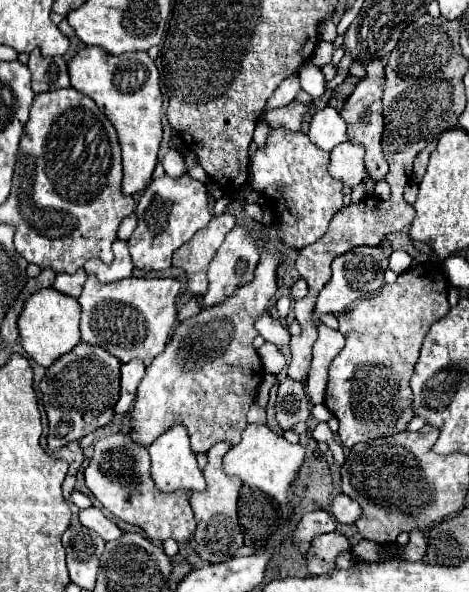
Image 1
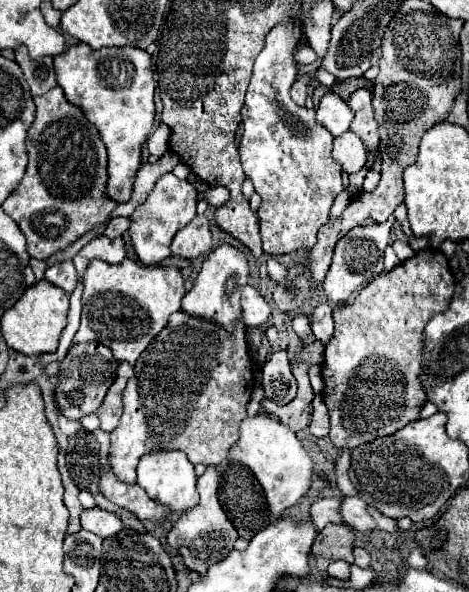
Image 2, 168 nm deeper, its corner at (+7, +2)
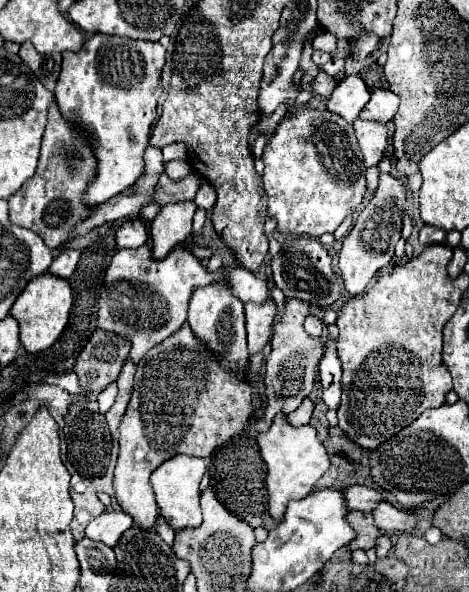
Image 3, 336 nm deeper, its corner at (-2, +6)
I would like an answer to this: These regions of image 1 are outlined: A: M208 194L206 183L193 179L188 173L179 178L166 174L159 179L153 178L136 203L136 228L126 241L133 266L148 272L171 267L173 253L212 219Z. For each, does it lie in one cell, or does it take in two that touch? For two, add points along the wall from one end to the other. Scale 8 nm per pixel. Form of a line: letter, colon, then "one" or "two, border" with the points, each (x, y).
A: one

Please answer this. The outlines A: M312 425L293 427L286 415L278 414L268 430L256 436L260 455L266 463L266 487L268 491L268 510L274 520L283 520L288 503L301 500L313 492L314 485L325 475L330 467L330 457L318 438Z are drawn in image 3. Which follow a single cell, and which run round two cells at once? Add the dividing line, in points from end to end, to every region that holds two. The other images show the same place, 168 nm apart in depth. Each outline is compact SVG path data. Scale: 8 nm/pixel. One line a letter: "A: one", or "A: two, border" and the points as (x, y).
A: one

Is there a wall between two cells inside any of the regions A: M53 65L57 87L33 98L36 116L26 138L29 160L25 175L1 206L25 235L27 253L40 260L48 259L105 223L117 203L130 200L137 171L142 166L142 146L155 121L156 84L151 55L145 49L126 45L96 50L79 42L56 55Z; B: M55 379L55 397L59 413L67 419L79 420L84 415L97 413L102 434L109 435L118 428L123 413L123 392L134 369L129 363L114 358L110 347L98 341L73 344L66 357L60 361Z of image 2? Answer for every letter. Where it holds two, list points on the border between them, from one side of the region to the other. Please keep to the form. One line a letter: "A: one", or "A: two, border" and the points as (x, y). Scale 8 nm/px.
A: two, border (57, 86), (97, 131), (106, 152), (107, 179), (103, 192), (117, 202)
B: two, border (119, 362), (116, 376), (101, 400), (97, 412)

